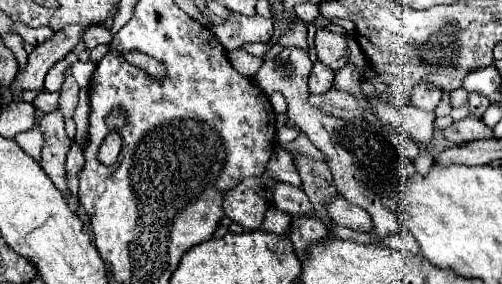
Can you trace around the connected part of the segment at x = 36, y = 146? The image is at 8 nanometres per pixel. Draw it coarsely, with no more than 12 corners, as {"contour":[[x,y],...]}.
{"contour":[[38,127],[18,133],[16,143],[40,163],[44,137]]}

